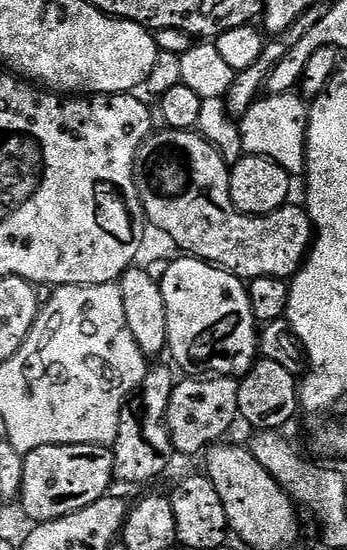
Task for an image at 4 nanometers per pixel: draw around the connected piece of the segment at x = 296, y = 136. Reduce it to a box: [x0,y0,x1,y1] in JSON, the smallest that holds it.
[239,92,309,178]

